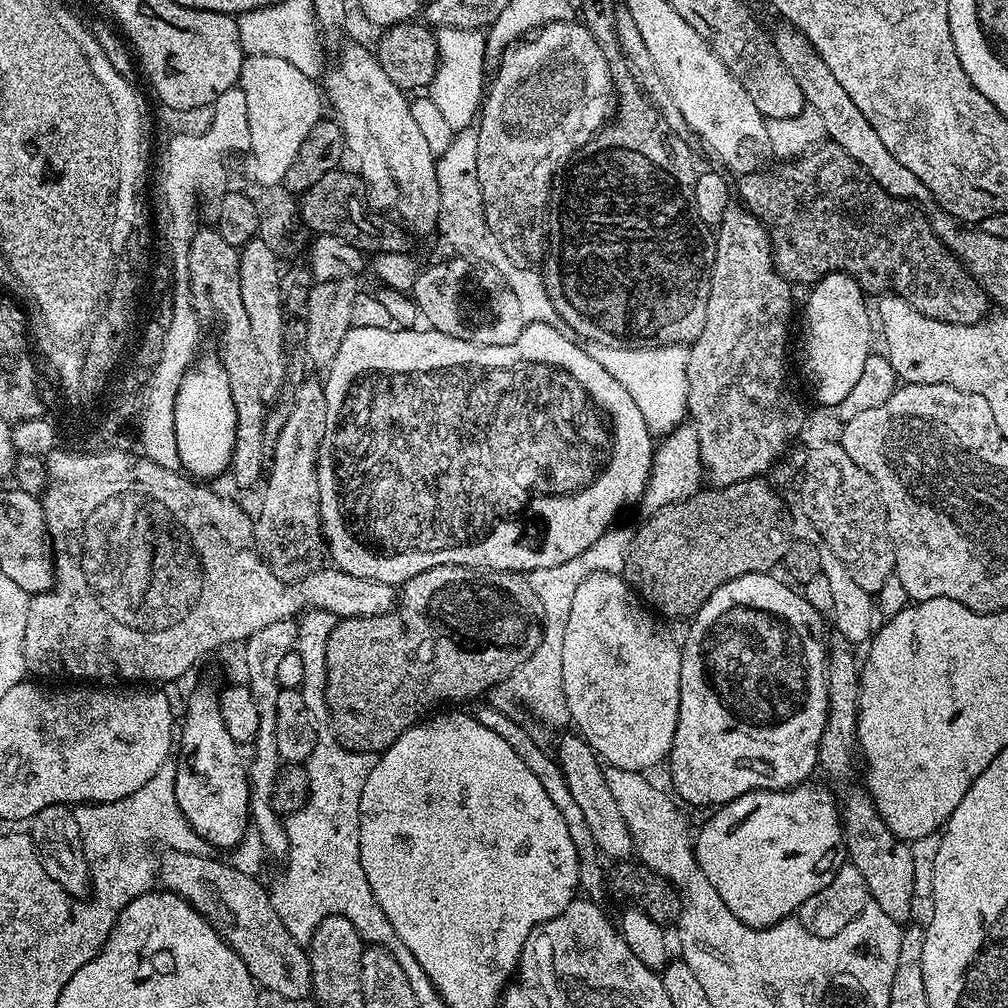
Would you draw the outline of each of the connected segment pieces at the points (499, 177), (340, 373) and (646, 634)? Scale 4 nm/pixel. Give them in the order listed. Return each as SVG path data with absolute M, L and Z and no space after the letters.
M559 20L553 24L545 24L531 38L521 39L519 42L504 49L503 56L499 57L496 68L496 77L491 77L490 83L486 88L486 95L482 100L482 109L478 114L478 127L476 128L476 137L478 138L478 186L482 190L482 206L486 216L486 226L494 234L494 238L498 238L498 242L502 244L502 250L506 250L506 258L519 267L529 267L534 258L522 258L522 246L526 246L528 242L537 244L537 219L540 217L541 205L544 204L545 192L547 191L548 176L552 175L552 170L568 156L568 152L576 148L577 144L583 144L587 140L588 135L592 135L594 131L603 128L612 120L617 105L616 89L612 82L610 66L606 54L602 50L602 46L594 38L594 34L590 34L590 30L586 30L583 22L573 22L572 20Z
M525 323L524 329L520 331L518 338L514 338L512 344L478 346L470 342L462 342L458 338L450 338L450 334L442 334L435 330L419 332L416 328L396 327L352 327L346 334L346 338L342 338L342 346L338 346L338 354L334 354L334 362L326 369L328 380L323 381L326 394L326 430L320 442L320 452L316 455L316 474L318 476L318 498L320 499L320 527L324 534L327 555L332 555L331 563L335 567L341 568L343 572L358 574L358 578L370 578L393 586L399 586L404 581L414 578L414 574L418 574L422 570L430 570L434 566L443 564L465 564L468 568L493 568L503 572L527 574L539 568L558 566L562 562L569 561L570 558L577 558L592 543L596 542L600 535L617 523L616 515L623 510L624 504L634 503L635 505L641 499L648 476L651 474L654 437L648 431L634 398L630 398L630 394L626 394L626 389L618 383L618 378L614 378L614 374L606 374L606 370L602 370L602 366L598 366L598 362L594 362L594 358L590 358L590 354L586 354L584 347L575 339L567 340L559 329L545 324Z
M594 572L584 579L574 590L574 598L570 602L568 616L564 619L564 637L558 645L562 654L562 690L566 694L566 706L571 723L576 724L575 731L583 736L584 740L595 751L597 757L605 765L622 770L634 770L644 772L652 768L660 759L667 757L672 750L674 734L678 726L678 706L680 705L680 687L682 686L682 651L678 640L664 629L665 621L653 609L645 606L640 597L632 591L632 587L626 583L623 575L614 573Z

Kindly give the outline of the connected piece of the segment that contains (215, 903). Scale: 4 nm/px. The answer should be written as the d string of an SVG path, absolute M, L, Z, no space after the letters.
M165 851L163 853L165 856L158 860L158 880L160 880L167 891L173 892L175 896L181 896L184 901L187 902L191 908L196 911L198 914L202 914L204 919L208 921L208 924L213 928L216 933L225 940L226 943L232 947L234 954L238 954L238 958L242 958L242 962L246 966L246 970L250 970L253 980L256 981L257 985L261 989L269 988L276 996L281 996L284 1000L304 1000L309 999L312 996L312 971L310 970L310 962L308 961L308 953L298 942L294 942L294 938L290 938L290 934L286 930L286 926L282 926L282 918L278 918L278 914L274 910L272 905L272 898L267 887L263 888L259 884L260 880L255 876L250 874L242 874L241 871L232 868L231 864L225 862L223 859L220 860L211 860L208 854L196 855L194 853L180 853L173 851Z

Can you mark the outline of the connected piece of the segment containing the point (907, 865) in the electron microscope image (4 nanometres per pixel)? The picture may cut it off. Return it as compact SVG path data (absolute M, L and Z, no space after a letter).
M833 631L826 640L826 690L828 691L828 713L820 739L821 769L832 775L836 783L835 791L844 792L842 796L842 823L846 856L851 863L862 870L866 878L871 903L877 904L889 918L901 926L913 919L912 900L914 890L914 860L912 849L905 841L892 835L886 822L876 813L876 804L868 791L856 781L852 767L858 764L858 745L856 743L856 723L858 722L858 698L860 697L860 674L858 661L853 653L853 644L843 634Z

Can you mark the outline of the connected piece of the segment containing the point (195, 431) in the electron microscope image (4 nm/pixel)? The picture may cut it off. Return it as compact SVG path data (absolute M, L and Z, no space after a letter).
M197 355L186 370L182 384L178 386L178 396L174 402L174 438L178 438L178 458L181 469L189 477L200 482L212 482L215 476L229 471L232 451L235 446L236 412L229 390L227 375L221 366L219 355Z

